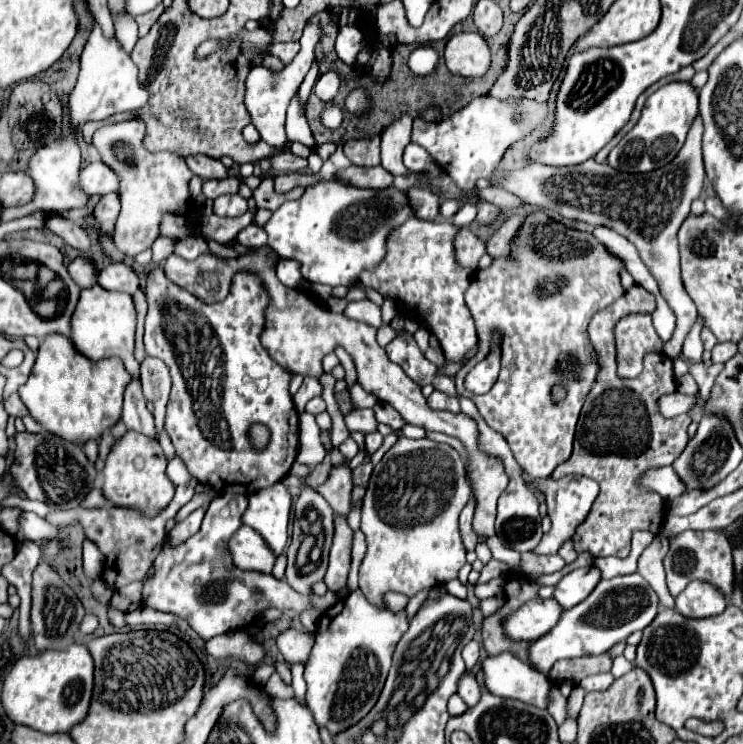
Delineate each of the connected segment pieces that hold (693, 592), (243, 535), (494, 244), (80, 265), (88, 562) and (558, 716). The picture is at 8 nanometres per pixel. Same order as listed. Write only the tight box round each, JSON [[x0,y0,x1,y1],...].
[[675,581,727,619],[229,525,275,573],[487,213,523,259],[67,255,97,289],[83,539,103,579],[547,683,567,725]]

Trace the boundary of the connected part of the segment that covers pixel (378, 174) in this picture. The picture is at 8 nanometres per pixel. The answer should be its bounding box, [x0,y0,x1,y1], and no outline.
[337,165,393,189]

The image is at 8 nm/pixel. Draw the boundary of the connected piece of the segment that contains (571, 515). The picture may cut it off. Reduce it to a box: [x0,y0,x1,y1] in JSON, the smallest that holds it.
[523,471,599,555]

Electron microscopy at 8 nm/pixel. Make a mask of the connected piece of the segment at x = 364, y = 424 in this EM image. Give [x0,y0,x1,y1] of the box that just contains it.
[345,409,377,433]

